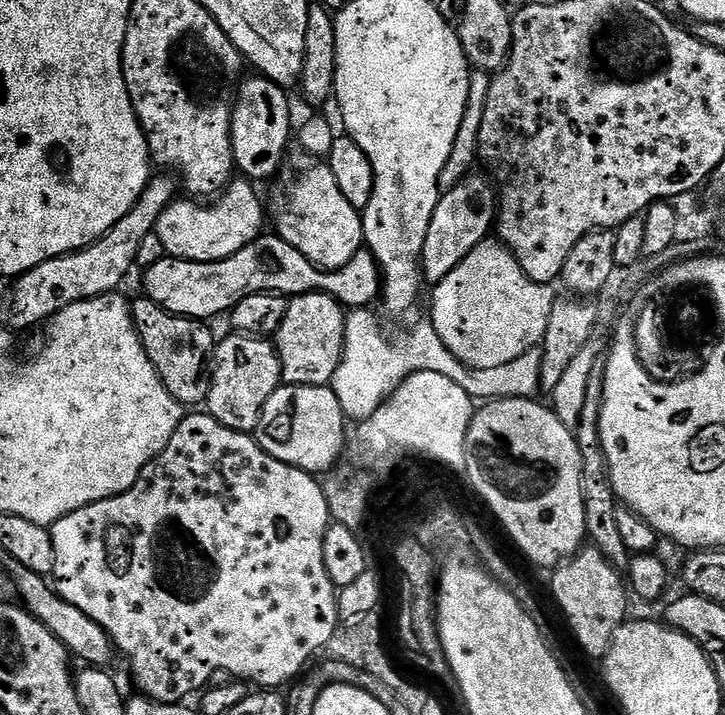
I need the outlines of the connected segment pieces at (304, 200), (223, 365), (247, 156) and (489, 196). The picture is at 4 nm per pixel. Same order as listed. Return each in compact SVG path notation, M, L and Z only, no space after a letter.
M316 162L313 164L316 165L306 169L289 186L288 192L282 193L277 198L276 205L270 208L271 215L272 212L276 215L274 232L286 242L290 242L290 246L294 246L294 250L302 250L302 254L306 258L310 258L310 262L314 262L318 267L325 270L341 268L346 266L346 262L350 262L350 258L354 258L354 254L358 254L362 250L364 221L357 208L350 206L350 202L346 202L342 190L338 190L338 182L334 182L334 174L329 170L327 163Z
M228 334L225 340L221 339L216 345L216 352L212 355L212 381L210 394L206 401L207 415L212 416L222 426L230 426L230 430L255 433L262 410L266 402L281 387L280 359L276 354L275 343L271 339L243 334Z
M252 74L249 80L239 81L240 89L235 89L232 105L230 138L232 139L232 162L241 177L253 182L268 180L280 168L288 140L293 139L292 108L288 105L289 93L279 88L273 80Z
M469 174L463 180L455 181L452 188L443 193L436 203L430 226L426 230L426 242L422 257L422 276L429 285L440 283L450 270L454 270L472 253L479 244L489 239L488 231L493 231L498 220L498 201L493 185L483 175Z

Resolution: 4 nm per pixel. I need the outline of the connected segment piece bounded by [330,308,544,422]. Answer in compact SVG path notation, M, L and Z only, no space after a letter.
M357 308L347 313L344 322L344 349L338 370L334 370L331 388L338 398L338 406L342 406L345 417L349 421L363 422L382 406L394 390L407 376L415 372L433 372L442 374L442 378L450 378L466 394L476 402L489 400L509 400L518 398L526 400L535 397L541 391L540 375L542 374L543 347L528 348L526 354L518 354L514 362L502 362L502 366L486 366L474 368L464 364L438 338L438 330L430 322L416 324L409 332L400 332L396 336L396 344L388 341L384 328L378 317L368 308Z

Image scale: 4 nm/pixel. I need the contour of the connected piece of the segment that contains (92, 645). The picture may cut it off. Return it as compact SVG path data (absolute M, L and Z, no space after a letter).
M8 560L6 566L16 583L16 592L21 600L19 603L26 611L36 620L47 624L50 634L54 634L54 638L58 638L58 642L62 642L62 646L67 648L75 659L77 656L78 659L84 660L80 662L85 665L107 669L112 656L114 657L114 649L106 632L92 618L86 618L86 614L82 614L76 606L70 606L70 602L63 600L45 577L34 574L34 570L26 570L26 566L13 560Z

